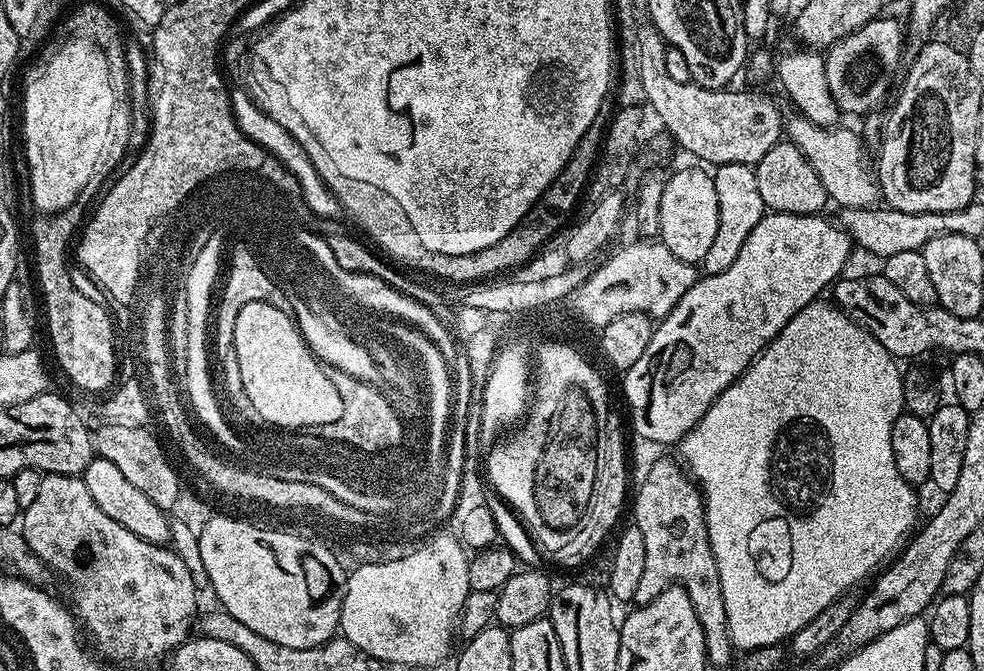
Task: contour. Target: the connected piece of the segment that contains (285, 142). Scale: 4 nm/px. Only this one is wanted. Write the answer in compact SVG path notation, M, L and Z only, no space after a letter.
M233 87L230 95L232 97L232 113L242 134L246 134L246 138L250 138L258 147L269 152L274 158L278 158L281 167L298 180L298 185L304 191L304 199L311 203L310 210L316 218L321 221L324 219L332 220L328 222L336 222L336 219L342 216L338 198L326 186L326 182L320 177L318 170L314 170L314 162L310 162L306 150L302 150L302 146L296 141L294 134L290 134L290 130L286 130L283 126L278 126L278 122L274 122L274 118L267 116L243 88Z

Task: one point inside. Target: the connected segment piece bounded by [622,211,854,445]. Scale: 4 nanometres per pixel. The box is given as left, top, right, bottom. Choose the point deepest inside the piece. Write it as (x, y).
(696, 352)

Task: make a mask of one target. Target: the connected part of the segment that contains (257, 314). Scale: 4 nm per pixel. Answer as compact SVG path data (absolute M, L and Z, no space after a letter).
M251 301L242 306L234 322L234 350L240 355L241 370L246 373L249 395L257 399L257 407L269 420L280 420L284 426L303 426L306 422L336 420L339 415L339 396L329 378L323 376L316 356L302 338L296 321L287 311L275 309L264 301Z

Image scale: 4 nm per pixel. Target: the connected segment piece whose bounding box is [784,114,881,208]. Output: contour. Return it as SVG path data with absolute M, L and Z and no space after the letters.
M799 114L789 115L785 119L784 132L787 139L801 151L806 158L806 162L810 162L810 166L814 166L814 174L818 174L818 178L822 178L822 186L826 190L829 201L840 208L870 208L873 207L881 199L880 186L877 177L874 175L873 169L870 167L870 160L867 160L864 150L865 143L861 135L841 126L820 127L816 123L810 122L806 117Z

